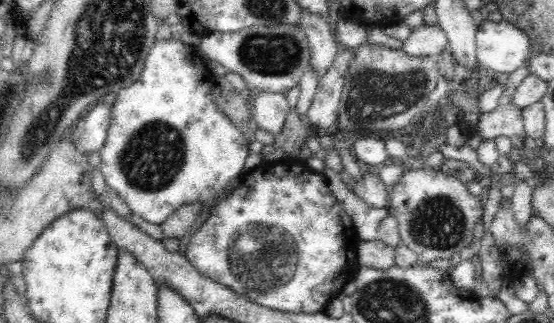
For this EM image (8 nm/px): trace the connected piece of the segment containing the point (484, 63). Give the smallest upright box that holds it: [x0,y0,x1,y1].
[477,20,532,74]

